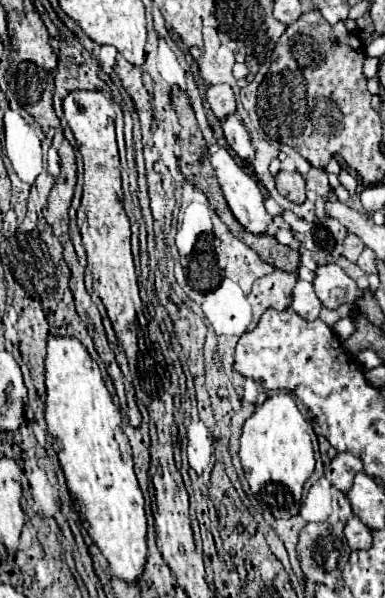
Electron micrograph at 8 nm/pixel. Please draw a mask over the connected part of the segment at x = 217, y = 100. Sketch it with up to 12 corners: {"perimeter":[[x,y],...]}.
{"perimeter":[[214,84],[206,100],[218,120],[236,110],[230,84]]}

